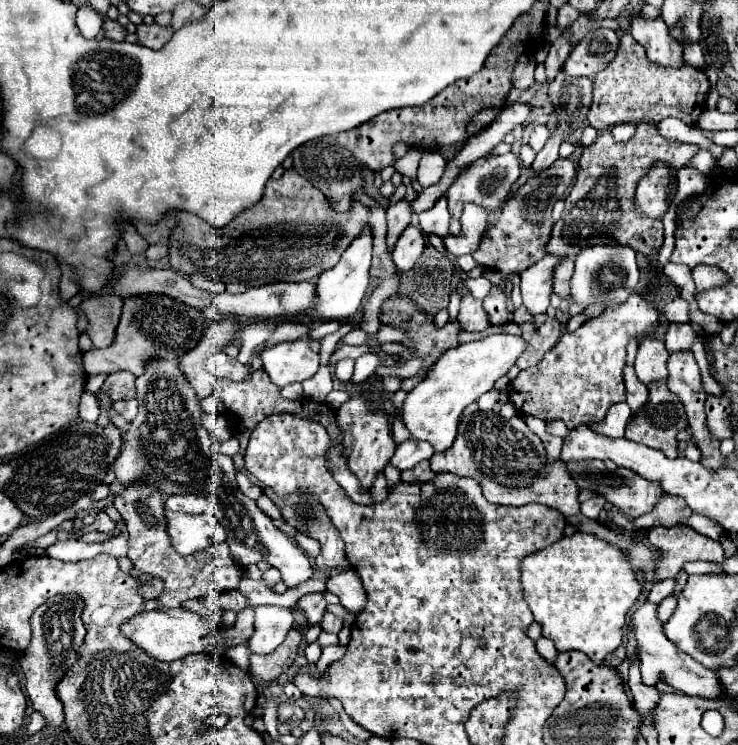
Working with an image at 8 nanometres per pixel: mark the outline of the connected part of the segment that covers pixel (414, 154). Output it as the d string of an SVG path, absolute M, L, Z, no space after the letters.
M410 149L410 153L402 159L398 159L394 163L394 169L402 175L406 175L410 181L416 177L416 169L418 169L418 163L420 163L420 157L422 157L422 151L420 149Z

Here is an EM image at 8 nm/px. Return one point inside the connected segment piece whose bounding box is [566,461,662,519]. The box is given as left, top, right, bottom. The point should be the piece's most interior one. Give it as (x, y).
(628, 492)

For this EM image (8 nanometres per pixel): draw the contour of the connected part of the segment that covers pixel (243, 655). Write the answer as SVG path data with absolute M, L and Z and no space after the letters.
M242 641L242 643L238 643L238 645L232 645L232 647L228 647L228 649L226 649L226 657L228 657L232 663L236 663L238 667L242 667L244 671L248 670L250 665L248 641Z

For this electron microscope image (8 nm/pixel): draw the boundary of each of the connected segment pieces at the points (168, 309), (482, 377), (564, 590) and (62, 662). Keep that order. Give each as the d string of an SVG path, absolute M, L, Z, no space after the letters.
M132 295L124 299L122 319L116 329L116 341L106 349L92 349L84 353L84 369L88 375L130 371L136 377L144 373L144 365L156 359L178 359L192 351L204 329L208 327L202 311L188 307L166 295Z
M510 333L490 335L482 341L460 343L454 349L448 349L430 369L428 377L424 377L404 399L402 407L396 409L402 423L416 439L428 441L434 451L446 451L452 447L456 439L456 427L462 411L478 401L478 397L490 391L502 375L516 363L518 355L524 351L524 339L514 337Z
M580 531L570 537L562 537L540 553L528 555L522 561L522 587L524 599L530 605L534 619L542 625L542 635L550 639L558 651L582 651L598 665L602 665L622 643L628 611L642 593L642 587L636 581L636 573L626 561L626 551L598 539L592 533Z
M56 595L42 603L32 615L32 641L20 659L20 667L26 675L26 693L32 701L32 707L42 713L46 725L44 729L62 729L64 727L64 709L56 697L56 685L66 677L68 669L76 663L76 649L84 643L86 627L82 623L84 601L72 595Z

